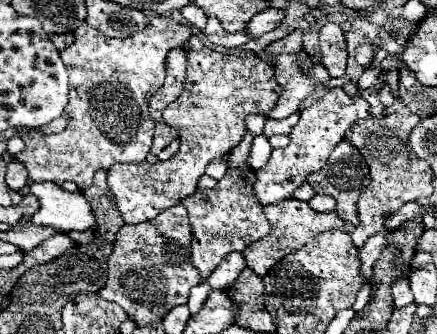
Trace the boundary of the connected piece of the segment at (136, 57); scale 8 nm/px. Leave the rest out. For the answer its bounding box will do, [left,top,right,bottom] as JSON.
[16,16,190,190]

